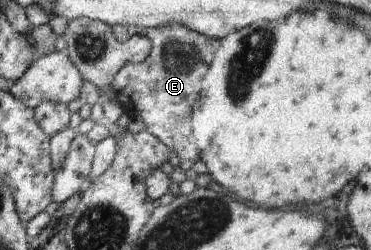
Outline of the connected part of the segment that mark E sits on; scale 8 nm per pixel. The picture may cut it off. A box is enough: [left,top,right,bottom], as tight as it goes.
[111,24,221,172]

